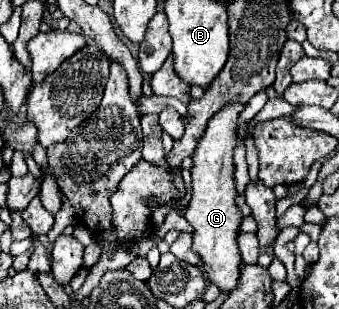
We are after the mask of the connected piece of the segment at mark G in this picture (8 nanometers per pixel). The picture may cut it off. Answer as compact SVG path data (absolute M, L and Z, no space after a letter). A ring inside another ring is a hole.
M231 101L209 119L207 129L193 153L191 201L185 211L185 219L193 225L193 251L201 257L201 267L207 281L219 287L221 293L237 289L241 275L239 267L243 263L237 247L237 235L243 221L243 213L235 203L237 189L235 189L235 163L233 163L239 115L243 109L245 109L243 103Z

